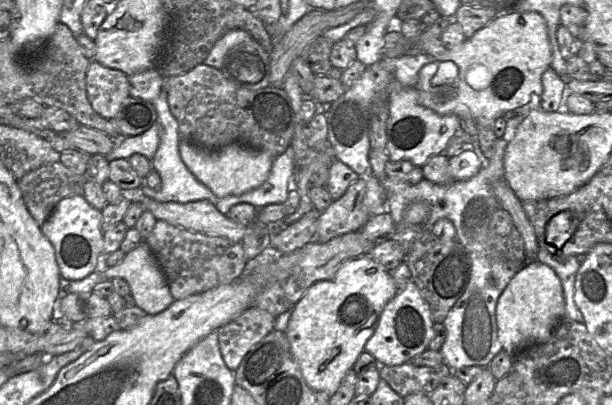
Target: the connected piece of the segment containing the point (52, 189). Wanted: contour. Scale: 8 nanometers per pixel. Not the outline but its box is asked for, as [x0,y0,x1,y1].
[17,160,87,227]

